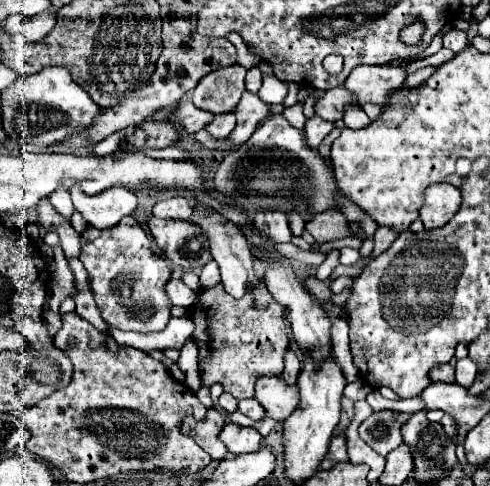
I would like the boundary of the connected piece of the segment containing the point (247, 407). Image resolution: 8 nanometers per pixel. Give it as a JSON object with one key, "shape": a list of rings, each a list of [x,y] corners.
{"shape":[[[242,399],[240,405],[238,405],[238,411],[248,415],[248,417],[252,417],[252,419],[262,419],[264,417],[264,409],[254,399]]]}

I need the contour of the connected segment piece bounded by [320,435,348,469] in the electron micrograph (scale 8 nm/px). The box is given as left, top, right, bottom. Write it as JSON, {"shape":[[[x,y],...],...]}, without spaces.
{"shape":[[[338,435],[338,437],[332,439],[332,443],[330,443],[330,447],[328,447],[328,453],[326,453],[326,457],[322,459],[322,463],[320,463],[320,469],[330,469],[330,467],[334,467],[334,465],[340,463],[340,461],[348,461],[346,441],[344,441],[342,435]]]}

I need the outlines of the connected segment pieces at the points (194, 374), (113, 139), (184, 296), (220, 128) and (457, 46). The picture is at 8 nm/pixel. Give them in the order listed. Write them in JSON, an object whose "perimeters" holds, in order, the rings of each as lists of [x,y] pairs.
{"perimeters":[[[[191,336],[186,340],[186,343],[180,351],[180,357],[176,361],[176,365],[184,371],[184,385],[188,385],[188,389],[192,393],[198,393],[200,387],[202,387],[202,381],[200,381],[200,375],[198,375],[198,347],[196,345],[196,339]]],[[[120,129],[120,131],[112,133],[112,135],[106,137],[104,141],[96,143],[96,147],[94,147],[92,154],[99,157],[112,155],[112,153],[118,149],[118,143],[120,143],[120,139],[122,139],[126,133],[128,133],[128,129]]],[[[170,279],[166,285],[166,293],[172,301],[172,305],[180,305],[180,307],[190,307],[196,303],[196,291],[186,287],[182,283],[182,279]]],[[[220,113],[220,115],[214,115],[214,119],[204,129],[216,139],[224,139],[230,135],[234,125],[236,125],[234,113]]],[[[450,29],[446,35],[444,35],[444,47],[452,49],[452,51],[462,51],[464,47],[468,45],[468,35],[466,31],[460,31],[460,29]]]]}

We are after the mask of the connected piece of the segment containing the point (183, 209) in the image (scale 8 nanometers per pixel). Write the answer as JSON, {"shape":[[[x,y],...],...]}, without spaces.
{"shape":[[[170,197],[162,199],[152,209],[154,217],[168,217],[168,219],[190,219],[192,205],[186,197]]]}

